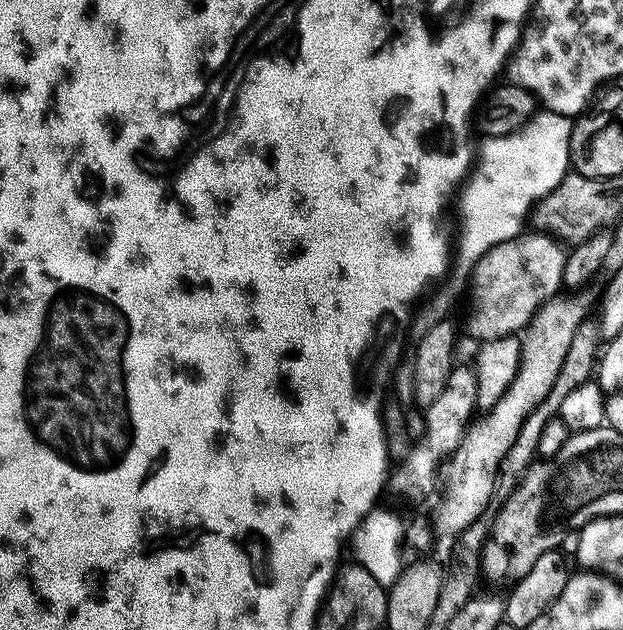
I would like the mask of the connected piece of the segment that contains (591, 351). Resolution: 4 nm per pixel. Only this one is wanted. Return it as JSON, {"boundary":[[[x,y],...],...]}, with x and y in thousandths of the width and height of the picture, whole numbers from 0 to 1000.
{"boundary":[[[939,511],[931,514],[915,543],[915,556],[909,556],[909,568],[902,575],[902,584],[896,587],[896,597],[886,617],[876,625],[872,638],[843,663],[831,686],[831,695],[825,695],[825,708],[819,708],[819,714],[812,714],[812,721],[806,727],[803,752],[796,765],[795,786],[798,789],[815,789],[833,767],[835,757],[841,754],[843,744],[862,729],[865,697],[870,695],[876,673],[897,656],[902,635],[909,632],[909,625],[915,625],[915,619],[921,619],[921,613],[934,613],[942,603],[952,602],[953,586],[958,583],[965,563],[966,535],[961,513]]]}

